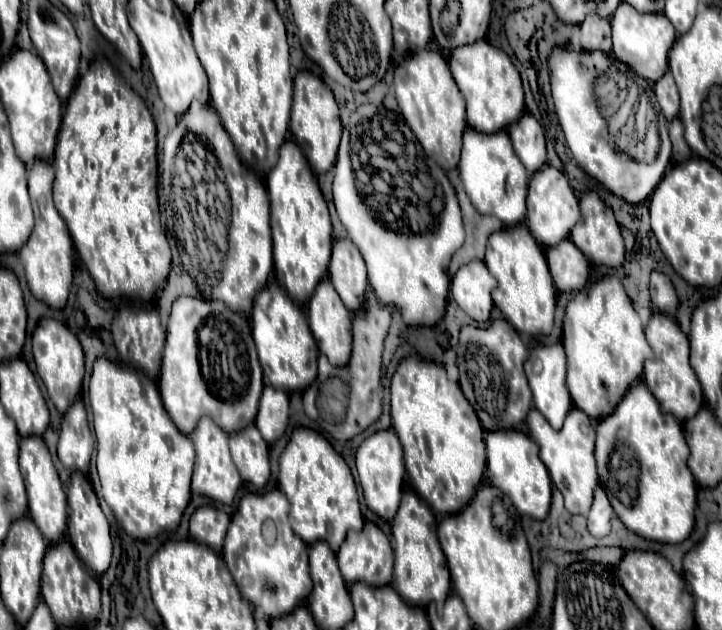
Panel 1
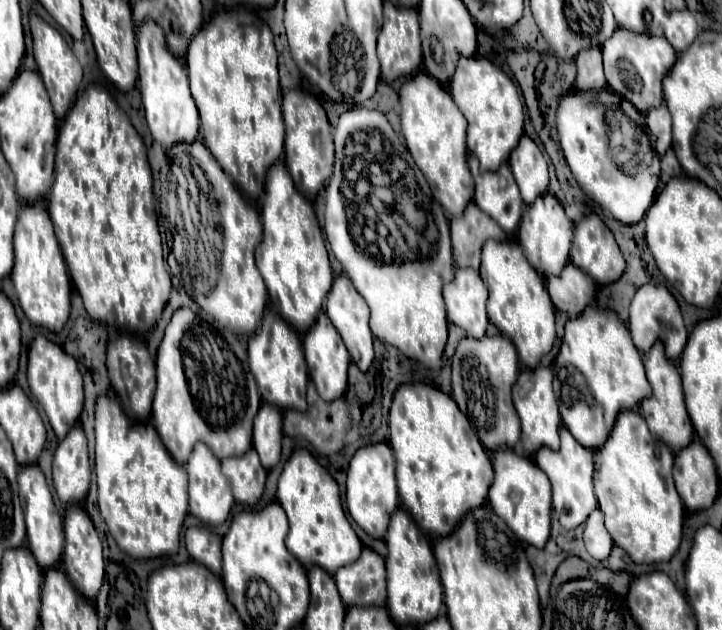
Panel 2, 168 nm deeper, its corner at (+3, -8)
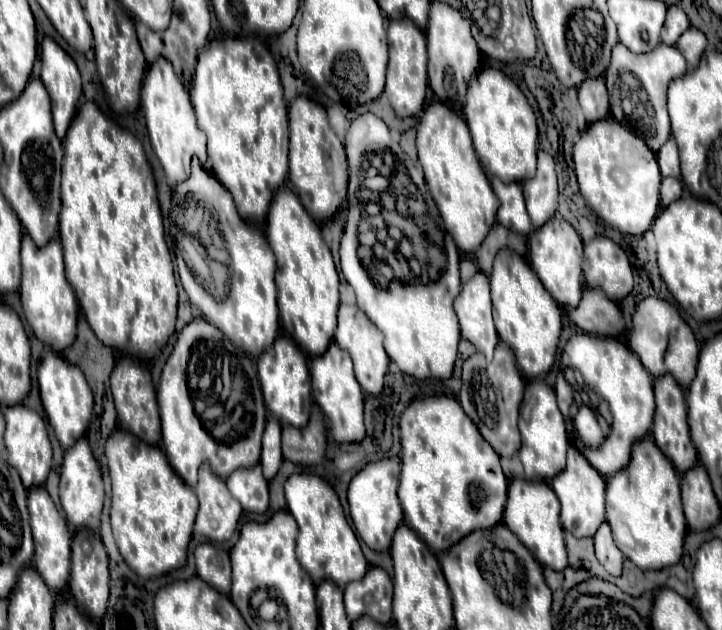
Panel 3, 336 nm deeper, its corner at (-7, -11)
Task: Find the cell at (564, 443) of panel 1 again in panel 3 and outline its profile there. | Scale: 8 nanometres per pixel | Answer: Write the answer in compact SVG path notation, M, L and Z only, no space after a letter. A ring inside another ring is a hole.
M576 446L568 448L568 464L566 464L564 472L560 472L560 476L552 478L550 484L562 504L562 512L560 512L562 526L566 530L570 530L576 538L594 536L598 526L606 520L606 504L604 504L606 484L604 484L604 478L600 476L600 472L596 472L596 468L592 468L592 464L588 464L588 460L584 460L584 456L580 456Z

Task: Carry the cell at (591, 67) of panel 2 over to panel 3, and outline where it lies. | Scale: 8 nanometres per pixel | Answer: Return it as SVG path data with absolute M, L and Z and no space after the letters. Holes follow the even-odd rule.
M602 76L584 80L584 84L580 84L580 88L578 88L578 96L580 96L580 106L582 106L588 122L596 122L596 120L610 116L606 82Z

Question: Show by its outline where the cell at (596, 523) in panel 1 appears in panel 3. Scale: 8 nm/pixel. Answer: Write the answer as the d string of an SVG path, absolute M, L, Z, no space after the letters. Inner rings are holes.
M604 522L596 536L594 536L594 548L596 548L596 558L600 560L600 564L612 574L612 576L620 576L622 574L622 562L624 562L624 556L622 552L618 550L614 538L612 538L612 532L610 532L610 526L608 522Z

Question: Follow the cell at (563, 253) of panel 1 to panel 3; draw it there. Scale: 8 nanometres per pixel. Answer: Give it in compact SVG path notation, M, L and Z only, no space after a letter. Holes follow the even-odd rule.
M584 286L580 304L576 308L568 308L568 316L588 334L616 336L624 330L620 308L604 294L602 288Z

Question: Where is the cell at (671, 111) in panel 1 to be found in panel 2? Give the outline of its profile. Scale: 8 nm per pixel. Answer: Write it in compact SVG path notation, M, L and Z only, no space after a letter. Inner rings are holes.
M662 103L658 109L652 109L646 119L650 135L654 137L654 149L658 155L664 155L672 145L672 121L666 103Z

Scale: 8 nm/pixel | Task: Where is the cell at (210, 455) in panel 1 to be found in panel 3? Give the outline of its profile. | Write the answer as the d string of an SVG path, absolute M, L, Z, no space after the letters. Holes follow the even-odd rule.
M210 464L200 466L200 476L194 492L200 500L194 532L206 536L212 542L230 540L238 526L242 508L240 502L228 492L226 482L216 476L216 472L212 472Z

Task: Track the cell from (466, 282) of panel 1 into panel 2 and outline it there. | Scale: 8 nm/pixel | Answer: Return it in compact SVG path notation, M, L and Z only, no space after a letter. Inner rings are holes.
M456 269L454 283L444 285L448 321L462 327L470 337L482 339L488 327L486 287L474 269Z

